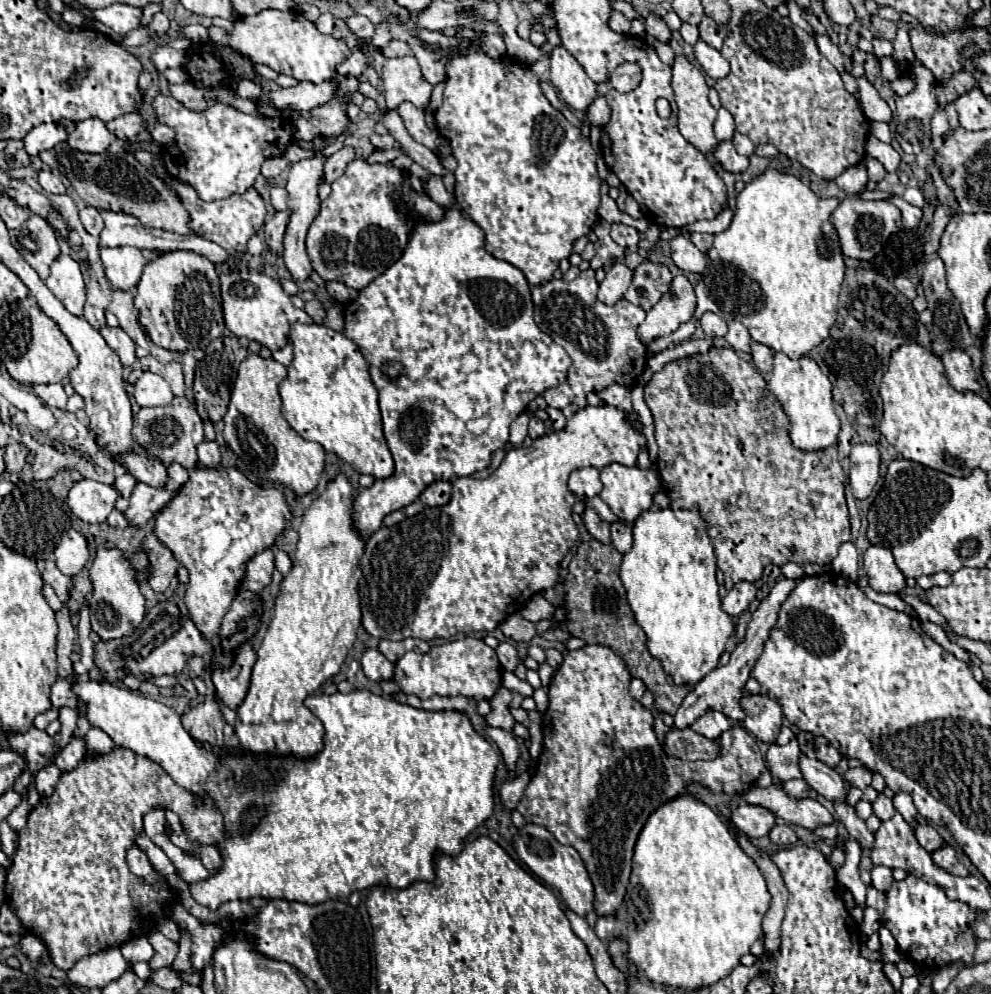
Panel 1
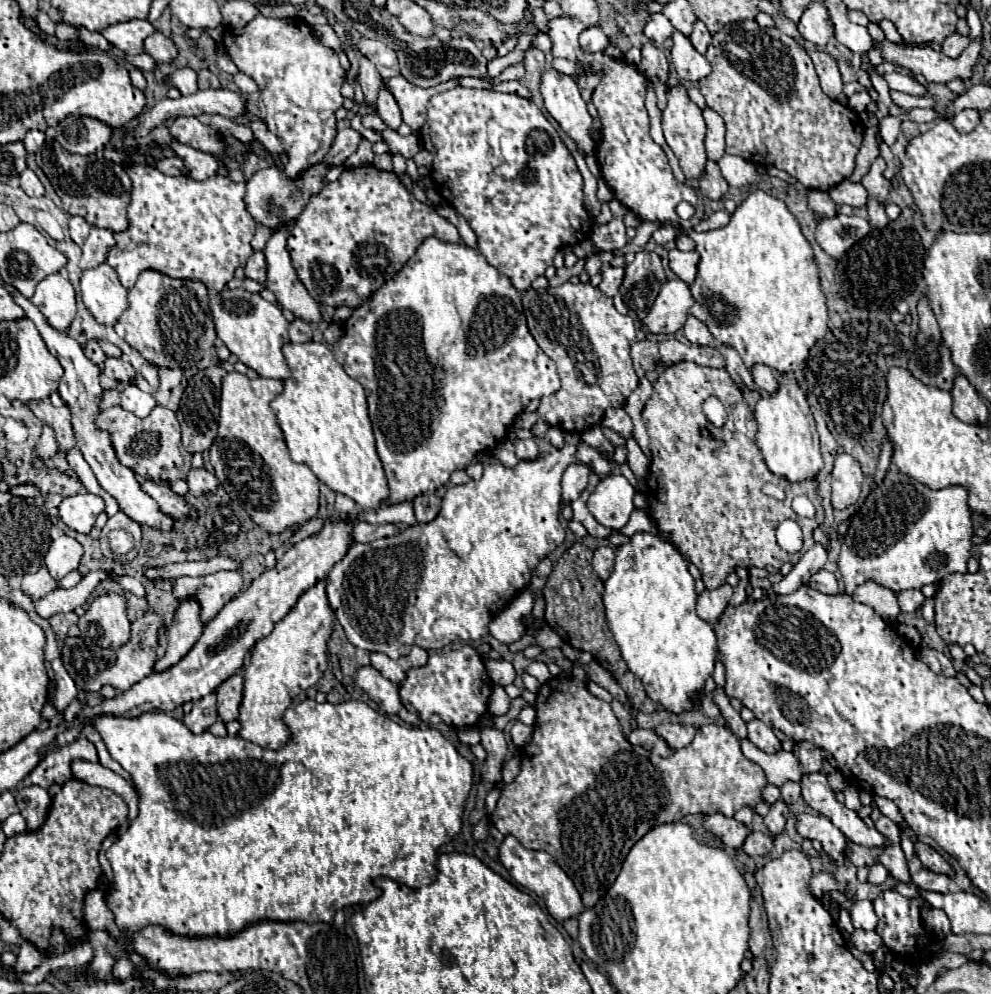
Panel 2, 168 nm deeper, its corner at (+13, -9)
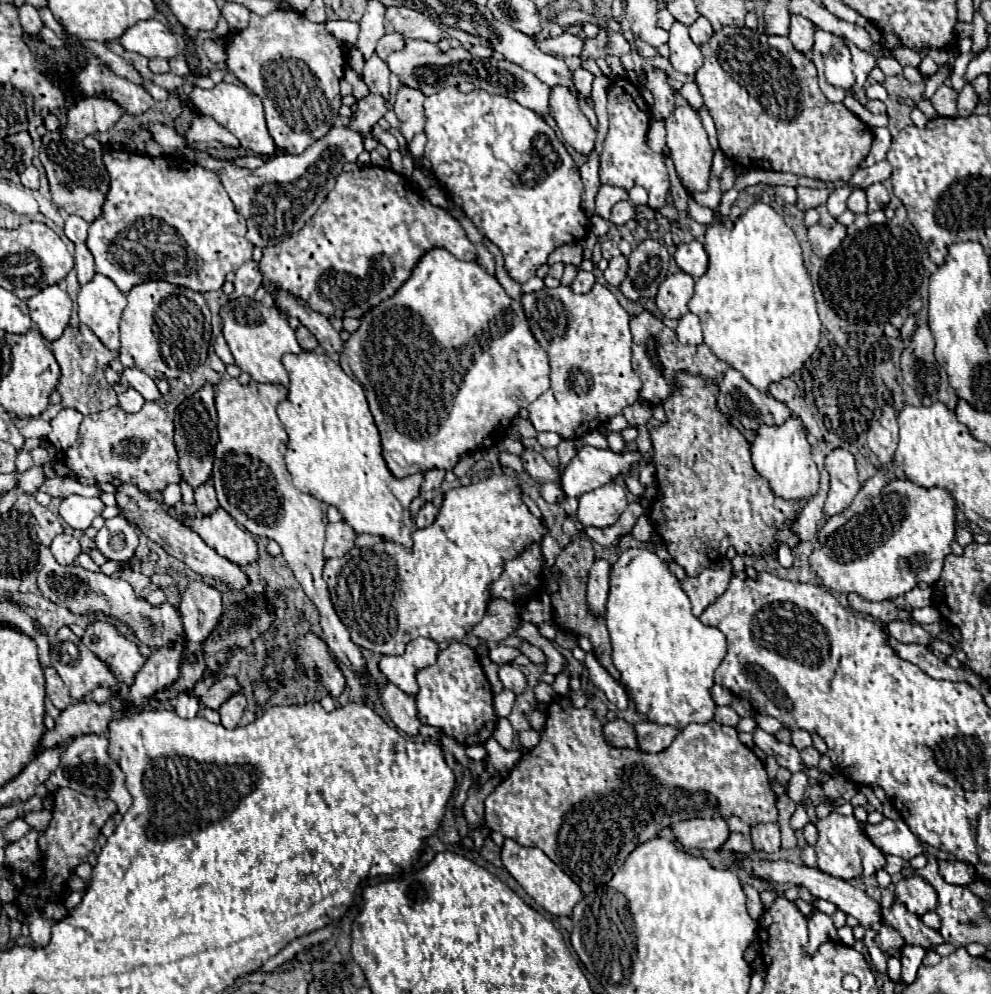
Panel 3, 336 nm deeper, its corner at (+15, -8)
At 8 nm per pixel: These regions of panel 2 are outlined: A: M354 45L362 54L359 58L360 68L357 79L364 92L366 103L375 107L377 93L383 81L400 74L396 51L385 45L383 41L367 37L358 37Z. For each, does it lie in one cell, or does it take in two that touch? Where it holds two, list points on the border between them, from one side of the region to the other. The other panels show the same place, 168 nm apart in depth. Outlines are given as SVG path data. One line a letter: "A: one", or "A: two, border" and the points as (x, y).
A: two, border (362, 55), (374, 65), (382, 81)

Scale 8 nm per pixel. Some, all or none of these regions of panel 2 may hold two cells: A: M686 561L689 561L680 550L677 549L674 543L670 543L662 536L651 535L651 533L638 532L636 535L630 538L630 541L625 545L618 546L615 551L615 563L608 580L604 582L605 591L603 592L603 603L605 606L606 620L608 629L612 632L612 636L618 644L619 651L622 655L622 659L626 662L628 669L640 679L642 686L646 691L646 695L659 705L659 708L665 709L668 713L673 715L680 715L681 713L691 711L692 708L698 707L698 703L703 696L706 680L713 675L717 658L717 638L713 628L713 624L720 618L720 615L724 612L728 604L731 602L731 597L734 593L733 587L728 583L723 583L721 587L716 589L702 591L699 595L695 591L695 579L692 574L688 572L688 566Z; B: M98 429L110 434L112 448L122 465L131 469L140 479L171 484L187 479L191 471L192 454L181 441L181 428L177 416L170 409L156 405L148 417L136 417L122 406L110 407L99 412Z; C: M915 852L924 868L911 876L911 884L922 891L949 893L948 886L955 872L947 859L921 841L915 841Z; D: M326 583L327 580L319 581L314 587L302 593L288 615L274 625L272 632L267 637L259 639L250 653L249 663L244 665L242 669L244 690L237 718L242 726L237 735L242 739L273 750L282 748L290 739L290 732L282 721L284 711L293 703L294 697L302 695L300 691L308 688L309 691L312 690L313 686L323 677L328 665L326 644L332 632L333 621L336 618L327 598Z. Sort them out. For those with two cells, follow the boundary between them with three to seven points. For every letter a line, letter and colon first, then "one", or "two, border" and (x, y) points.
A: two, border (698, 595), (695, 599), (695, 611), (712, 624)
B: one
C: two, border (924, 868), (943, 873), (951, 878)
D: one

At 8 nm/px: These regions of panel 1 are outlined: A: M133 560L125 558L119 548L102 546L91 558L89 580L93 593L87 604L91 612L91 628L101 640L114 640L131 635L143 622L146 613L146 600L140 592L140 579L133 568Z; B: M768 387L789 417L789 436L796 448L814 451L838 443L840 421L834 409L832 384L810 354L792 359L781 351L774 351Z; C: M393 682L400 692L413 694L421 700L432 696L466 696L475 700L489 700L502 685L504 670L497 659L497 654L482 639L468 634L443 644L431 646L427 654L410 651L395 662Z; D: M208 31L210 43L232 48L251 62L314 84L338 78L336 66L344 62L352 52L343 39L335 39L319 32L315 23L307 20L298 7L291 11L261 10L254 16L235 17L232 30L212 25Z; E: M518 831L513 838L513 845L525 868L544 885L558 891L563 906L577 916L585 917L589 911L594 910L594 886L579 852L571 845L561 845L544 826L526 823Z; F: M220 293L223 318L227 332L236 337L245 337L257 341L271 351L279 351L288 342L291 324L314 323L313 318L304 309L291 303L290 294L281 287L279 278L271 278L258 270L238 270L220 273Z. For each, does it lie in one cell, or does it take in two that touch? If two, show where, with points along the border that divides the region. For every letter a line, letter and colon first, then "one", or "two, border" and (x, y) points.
A: one
B: one
C: one
D: one
E: one
F: one

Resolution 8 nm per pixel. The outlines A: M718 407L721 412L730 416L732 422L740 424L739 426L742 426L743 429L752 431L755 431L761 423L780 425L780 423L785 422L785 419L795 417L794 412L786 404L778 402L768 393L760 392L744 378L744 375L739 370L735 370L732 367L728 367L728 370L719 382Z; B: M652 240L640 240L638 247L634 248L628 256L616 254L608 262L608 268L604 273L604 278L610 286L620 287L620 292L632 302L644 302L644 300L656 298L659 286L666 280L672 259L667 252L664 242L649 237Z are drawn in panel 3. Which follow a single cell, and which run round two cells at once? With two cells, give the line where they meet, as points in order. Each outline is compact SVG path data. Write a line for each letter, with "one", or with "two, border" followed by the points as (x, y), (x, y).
A: one
B: two, border (627, 258), (626, 274), (619, 283), (619, 286)

